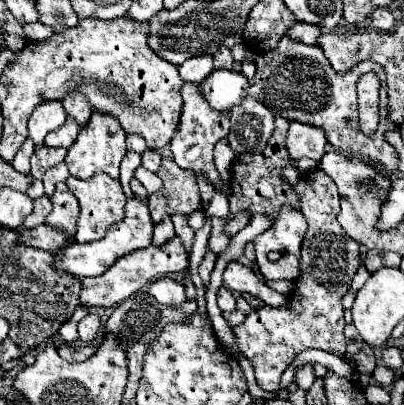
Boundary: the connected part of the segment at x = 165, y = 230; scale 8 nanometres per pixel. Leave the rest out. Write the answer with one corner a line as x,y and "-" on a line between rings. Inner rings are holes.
165,216
161,222
155,224
155,236
153,236
153,244
155,246
161,246
165,244
169,238
173,238
175,232
173,232
173,222
171,222
171,216

